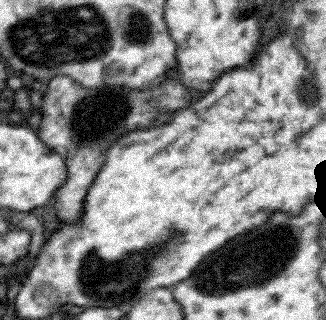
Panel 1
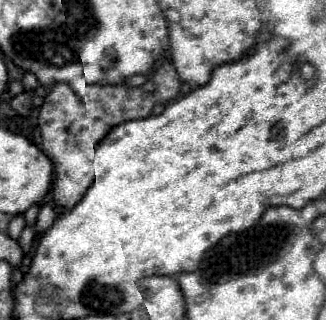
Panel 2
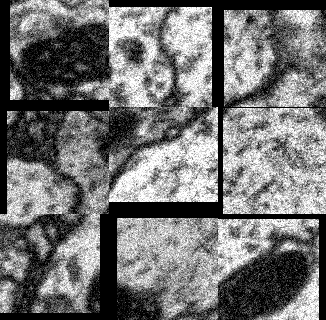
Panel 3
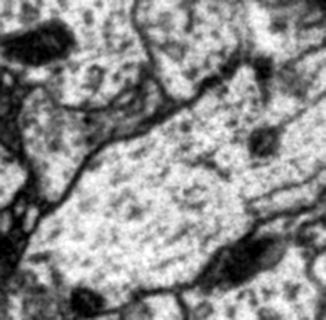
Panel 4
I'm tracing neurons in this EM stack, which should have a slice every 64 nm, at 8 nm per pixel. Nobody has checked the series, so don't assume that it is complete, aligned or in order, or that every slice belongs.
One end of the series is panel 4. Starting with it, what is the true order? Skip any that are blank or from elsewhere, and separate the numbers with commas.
4, 2, 3, 1

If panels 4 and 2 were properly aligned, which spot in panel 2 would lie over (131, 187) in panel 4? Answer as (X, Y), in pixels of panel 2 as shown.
(141, 168)

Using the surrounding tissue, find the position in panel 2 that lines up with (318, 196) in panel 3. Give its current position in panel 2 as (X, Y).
(295, 168)

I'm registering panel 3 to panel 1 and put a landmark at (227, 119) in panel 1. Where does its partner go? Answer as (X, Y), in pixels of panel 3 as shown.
(237, 143)

